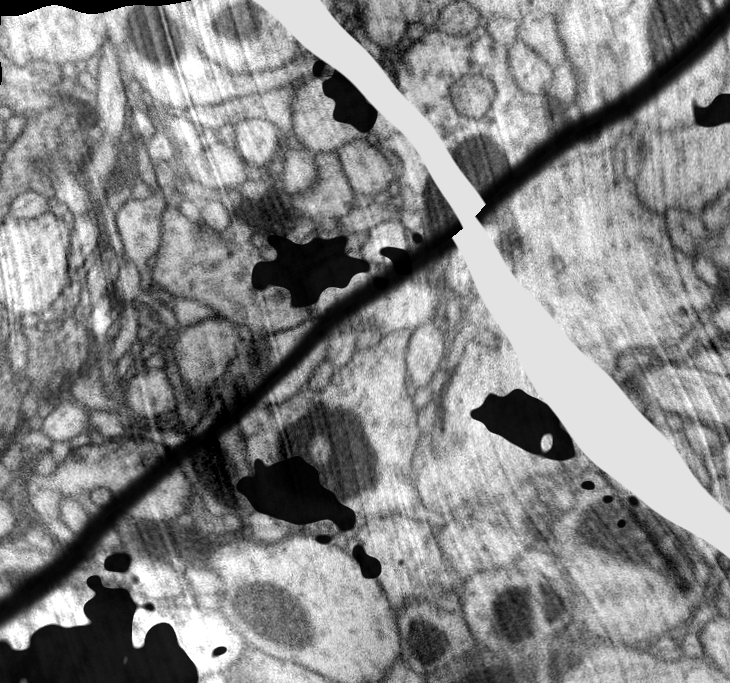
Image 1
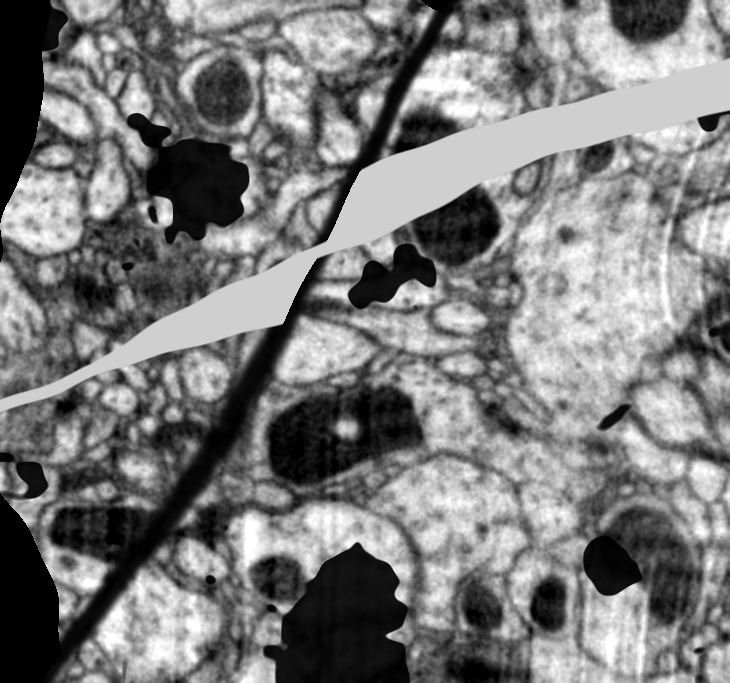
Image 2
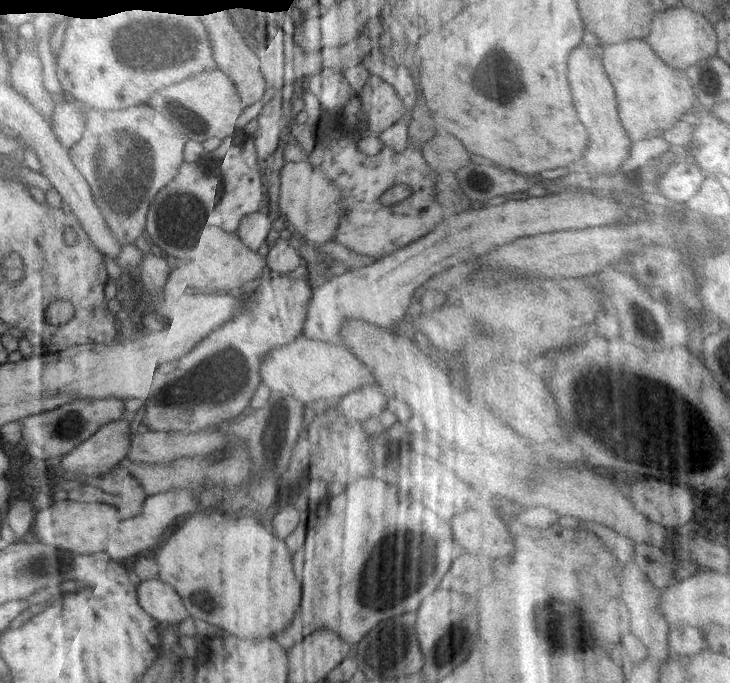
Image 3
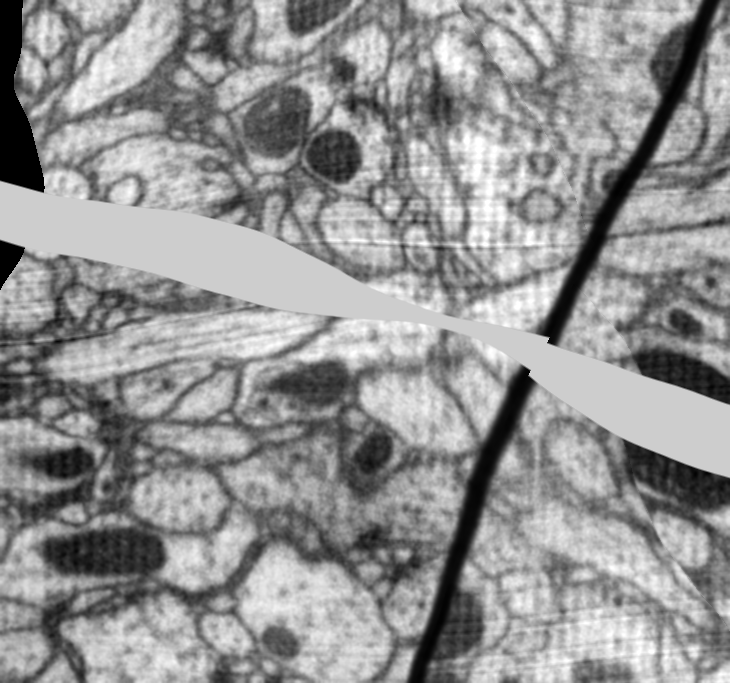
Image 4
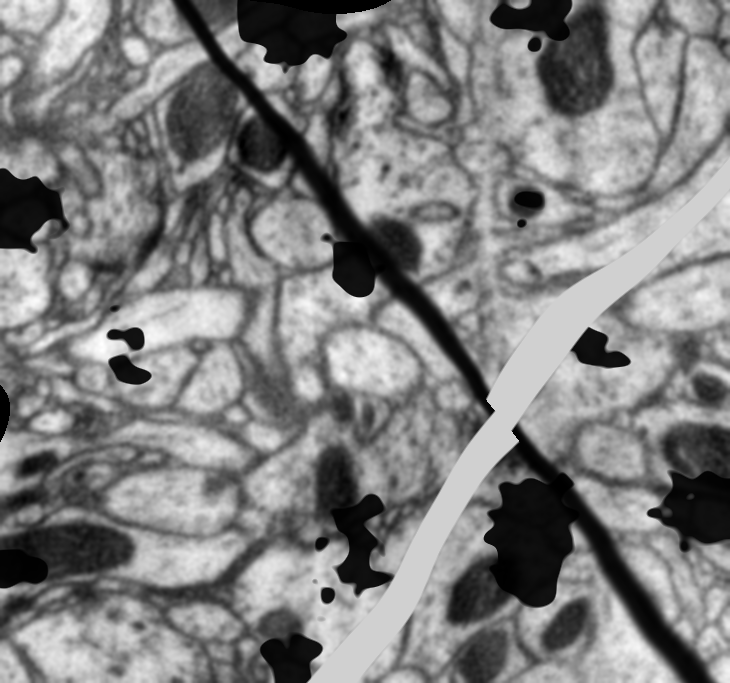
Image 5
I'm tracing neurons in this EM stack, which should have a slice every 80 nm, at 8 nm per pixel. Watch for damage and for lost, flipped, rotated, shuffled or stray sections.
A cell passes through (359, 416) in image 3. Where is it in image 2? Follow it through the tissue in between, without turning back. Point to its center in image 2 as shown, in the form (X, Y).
(465, 364)

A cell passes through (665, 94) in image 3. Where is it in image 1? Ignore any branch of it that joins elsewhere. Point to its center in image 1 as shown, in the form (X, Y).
(693, 168)

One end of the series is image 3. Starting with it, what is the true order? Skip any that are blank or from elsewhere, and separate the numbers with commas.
3, 4, 5, 2, 1

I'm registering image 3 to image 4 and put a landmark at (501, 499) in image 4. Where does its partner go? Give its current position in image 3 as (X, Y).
(445, 450)

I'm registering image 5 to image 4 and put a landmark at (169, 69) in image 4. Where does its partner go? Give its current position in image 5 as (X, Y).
(96, 52)

